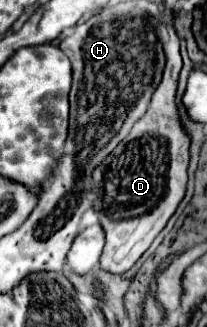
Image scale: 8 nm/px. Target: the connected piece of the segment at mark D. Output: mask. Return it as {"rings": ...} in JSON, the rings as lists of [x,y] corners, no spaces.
{"rings":[[[170,32],[164,42],[164,52],[164,76],[152,96],[148,112],[134,124],[124,142],[120,142],[116,150],[96,166],[96,170],[92,170],[92,204],[106,234],[100,266],[116,274],[132,268],[134,262],[150,248],[186,192],[190,140],[180,126],[174,102],[178,74],[182,68],[176,32]]]}

